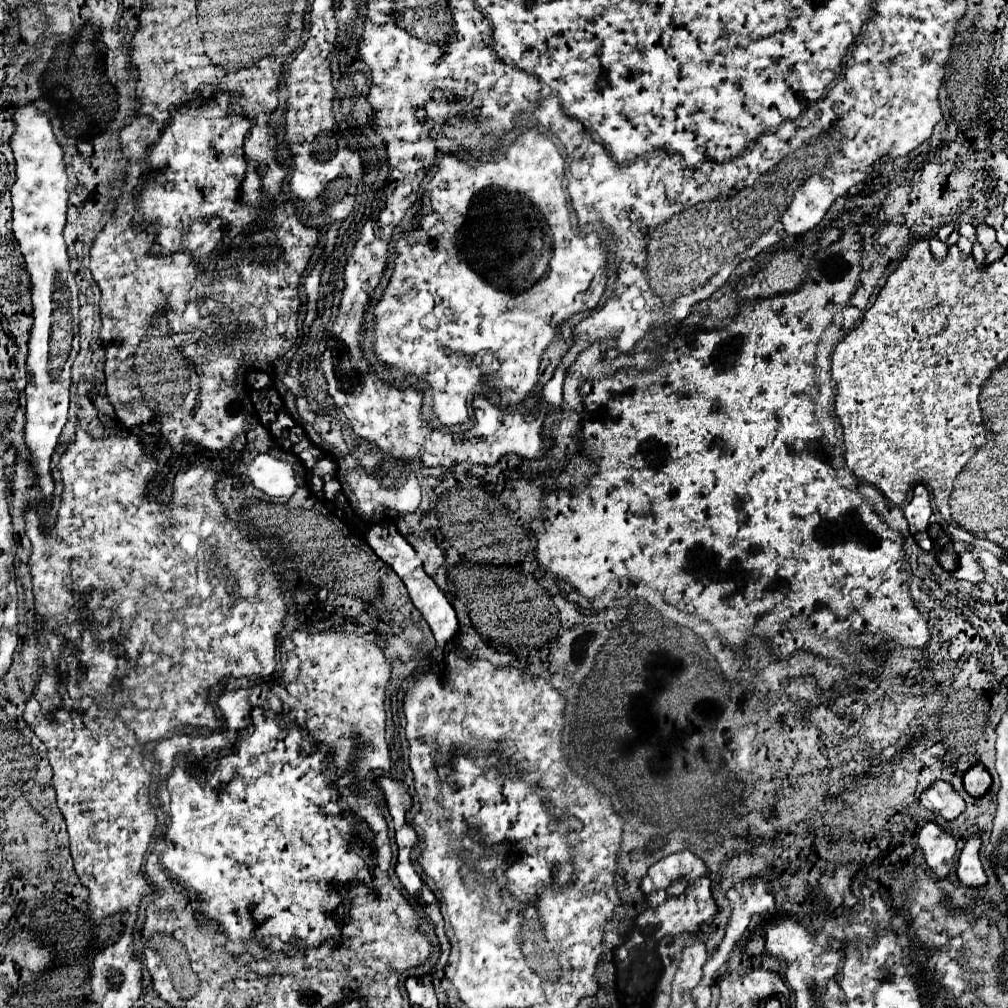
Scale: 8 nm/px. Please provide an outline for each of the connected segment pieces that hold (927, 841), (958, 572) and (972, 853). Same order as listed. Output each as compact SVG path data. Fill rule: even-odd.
M925 823L919 831L919 847L923 849L927 865L937 873L937 877L945 877L953 865L953 857L957 853L955 839L945 833L937 823Z
M963 551L963 553L959 553L959 565L953 571L953 577L965 579L969 583L979 583L979 581L983 581L985 575L983 575L983 569L979 567L979 563L975 561L973 553L971 551Z
M973 835L967 839L967 843L959 855L957 875L959 875L961 883L967 887L981 887L987 883L987 875L979 861L979 847L981 847L981 837Z

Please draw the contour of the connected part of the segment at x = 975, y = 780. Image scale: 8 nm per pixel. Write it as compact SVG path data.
M973 765L965 775L963 775L963 783L965 783L965 789L969 795L973 797L981 797L989 791L991 787L991 775L989 771L985 769L985 765Z

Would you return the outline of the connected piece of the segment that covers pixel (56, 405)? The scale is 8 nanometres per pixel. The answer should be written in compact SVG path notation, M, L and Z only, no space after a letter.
M23 105L15 111L15 133L11 135L11 149L17 165L17 181L11 187L13 199L13 235L25 259L25 269L31 277L31 301L33 301L33 327L29 333L27 351L27 423L25 441L29 447L29 463L37 473L43 497L49 501L53 495L53 477L49 471L51 455L57 445L59 433L67 423L69 411L69 385L71 385L71 363L79 351L79 287L69 275L67 243L63 239L65 215L67 215L67 173L63 163L63 149L53 135L51 121L35 105Z

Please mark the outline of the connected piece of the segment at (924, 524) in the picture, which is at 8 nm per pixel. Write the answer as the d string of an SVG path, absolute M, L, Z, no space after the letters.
M917 485L913 491L913 499L909 505L905 505L905 519L909 521L909 531L915 537L915 541L919 543L921 549L929 551L931 549L931 539L927 535L927 527L929 527L929 517L931 517L931 499L929 499L929 491L925 485Z

